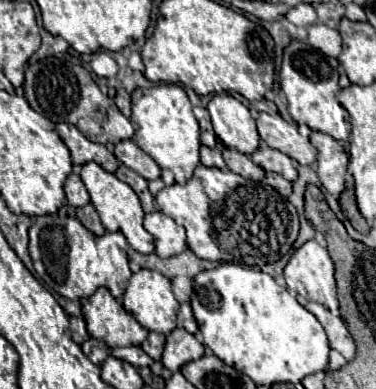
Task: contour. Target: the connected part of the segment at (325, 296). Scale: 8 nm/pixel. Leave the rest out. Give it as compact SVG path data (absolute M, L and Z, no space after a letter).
M315 240L305 242L285 266L285 282L291 290L297 290L307 300L327 306L333 314L339 314L335 268L329 252Z

